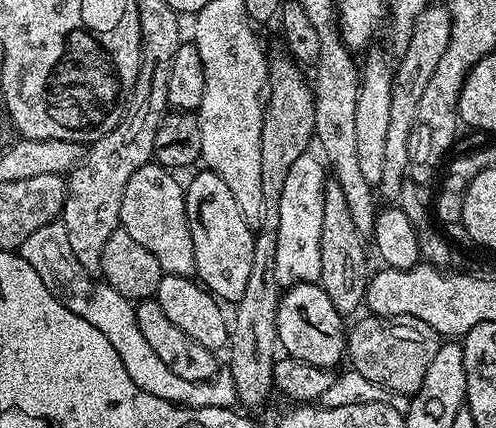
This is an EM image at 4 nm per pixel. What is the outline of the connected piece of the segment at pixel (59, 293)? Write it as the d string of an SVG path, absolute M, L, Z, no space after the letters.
M53 222L34 230L26 242L22 242L18 254L34 270L38 270L38 278L46 282L46 290L62 302L78 318L86 318L90 326L98 326L102 334L106 334L110 346L118 350L118 358L122 358L122 366L126 366L126 374L134 381L134 386L146 390L146 394L154 394L154 398L162 398L171 404L181 404L184 408L232 408L237 403L236 387L232 377L227 374L217 374L211 380L202 382L186 382L186 378L178 378L154 354L153 348L142 338L142 330L138 330L138 318L133 301L127 300L118 290L114 290L103 279L93 273L82 270L78 258L74 258L74 250L70 250L70 238L66 238L66 226L62 222Z

